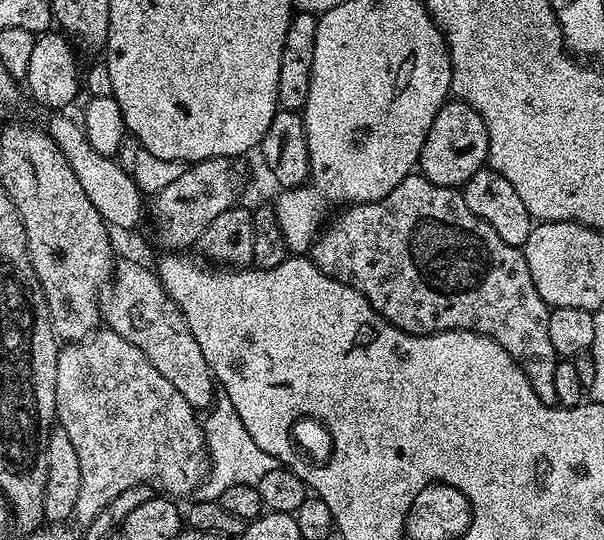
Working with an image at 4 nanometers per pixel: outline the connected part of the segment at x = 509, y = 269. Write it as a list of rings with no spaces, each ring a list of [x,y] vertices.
[[[412,175],[401,179],[389,195],[385,195],[376,201],[365,201],[362,205],[353,205],[342,210],[343,213],[335,222],[328,224],[311,242],[309,250],[310,261],[325,275],[329,275],[334,281],[340,281],[343,285],[353,287],[363,296],[368,303],[384,317],[391,325],[395,325],[406,333],[426,335],[428,333],[446,333],[448,331],[470,331],[480,333],[491,341],[498,343],[503,350],[519,365],[519,370],[529,379],[529,387],[533,387],[533,395],[541,403],[554,406],[557,402],[557,391],[553,384],[553,371],[557,371],[560,358],[553,351],[553,342],[549,339],[549,315],[551,309],[541,299],[537,287],[533,287],[533,275],[529,275],[529,263],[525,263],[525,255],[522,248],[517,245],[505,243],[489,223],[485,223],[473,211],[469,211],[469,203],[465,203],[462,192],[458,188],[449,185],[434,185],[429,183],[422,175]]]

